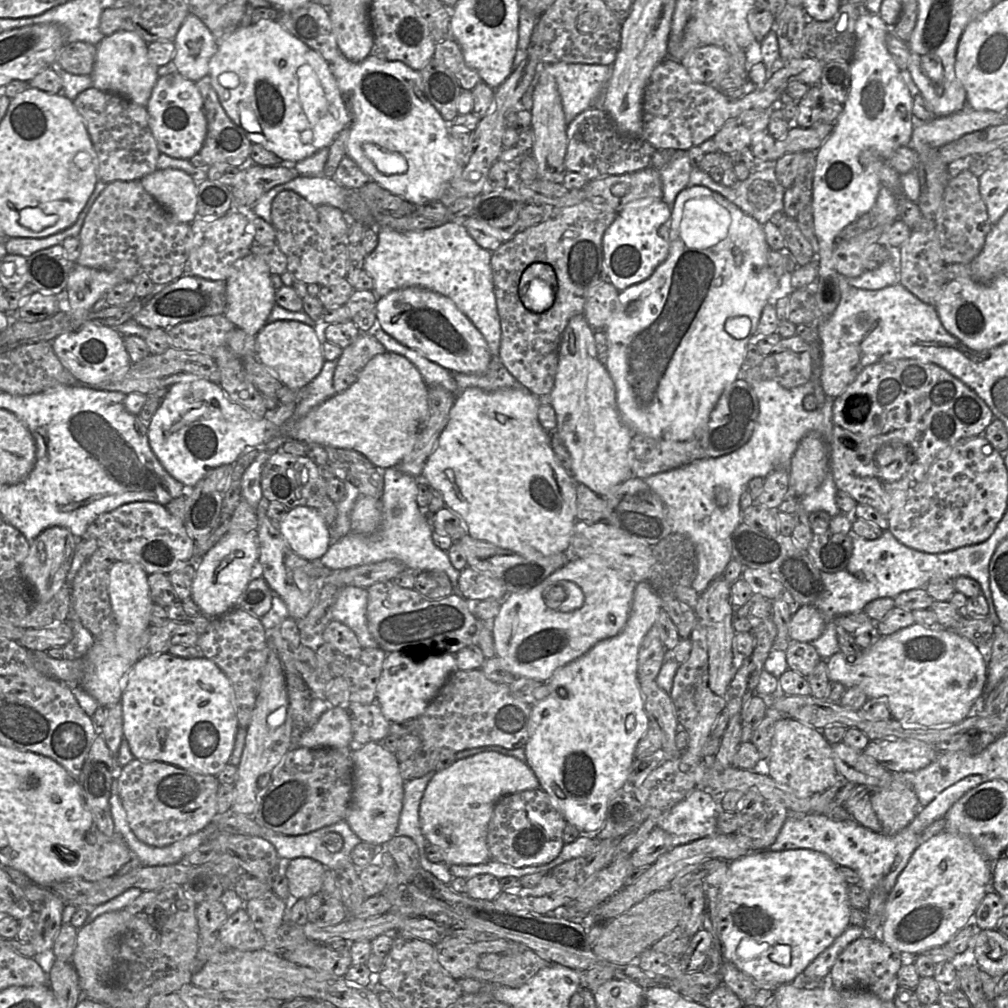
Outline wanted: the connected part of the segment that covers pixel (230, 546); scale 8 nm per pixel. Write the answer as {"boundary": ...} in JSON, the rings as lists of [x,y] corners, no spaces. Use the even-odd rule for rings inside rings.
{"boundary":[[[256,531],[227,533],[196,564],[191,598],[203,616],[216,618],[237,607],[237,602],[251,580],[253,565],[258,561]]]}

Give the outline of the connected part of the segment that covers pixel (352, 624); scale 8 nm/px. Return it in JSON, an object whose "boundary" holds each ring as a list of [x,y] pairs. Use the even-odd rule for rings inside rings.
{"boundary":[[[346,586],[338,592],[332,608],[332,618],[356,634],[362,648],[378,648],[367,621],[368,591],[366,588]]]}

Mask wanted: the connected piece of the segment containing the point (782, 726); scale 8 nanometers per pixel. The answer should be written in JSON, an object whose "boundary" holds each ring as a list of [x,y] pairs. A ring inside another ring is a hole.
{"boundary":[[[784,717],[775,724],[768,768],[768,775],[773,780],[787,786],[799,798],[822,793],[840,778],[832,756],[832,745],[822,731],[791,717]]]}

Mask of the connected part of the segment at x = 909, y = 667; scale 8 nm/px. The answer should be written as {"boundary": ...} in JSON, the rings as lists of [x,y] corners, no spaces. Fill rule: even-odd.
{"boundary":[[[917,623],[882,636],[869,649],[862,650],[854,662],[848,662],[842,652],[837,652],[826,664],[830,681],[840,682],[846,688],[860,687],[868,699],[885,702],[892,718],[915,728],[946,728],[964,720],[982,695],[987,679],[983,654],[969,639],[950,629],[925,628]]]}

